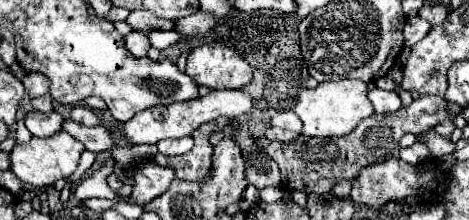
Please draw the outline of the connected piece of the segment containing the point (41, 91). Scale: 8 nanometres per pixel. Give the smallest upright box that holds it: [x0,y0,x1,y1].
[22,73,48,99]

